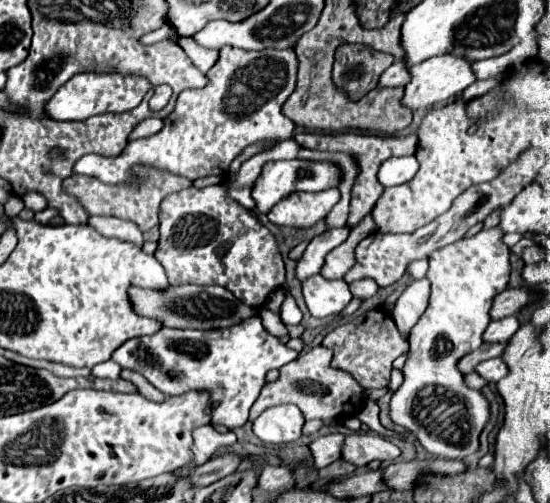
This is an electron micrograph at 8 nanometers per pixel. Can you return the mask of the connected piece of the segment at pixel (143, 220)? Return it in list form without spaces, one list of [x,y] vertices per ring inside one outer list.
[[[155,173],[153,177],[149,177],[141,187],[119,187],[119,185],[105,185],[101,181],[97,181],[95,177],[87,177],[87,175],[71,175],[63,181],[63,189],[65,193],[73,195],[81,207],[89,213],[89,215],[107,215],[107,217],[119,217],[119,219],[127,219],[133,221],[141,231],[149,231],[151,227],[159,225],[159,207],[161,201],[171,195],[177,193],[181,189],[191,187],[191,181],[179,175],[171,175],[171,173]]]

